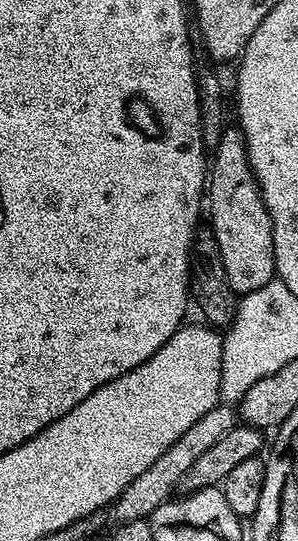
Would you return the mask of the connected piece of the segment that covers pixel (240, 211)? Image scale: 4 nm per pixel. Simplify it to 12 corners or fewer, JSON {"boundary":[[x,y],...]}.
{"boundary":[[236,129],[215,144],[207,196],[233,292],[276,275],[272,217]]}

